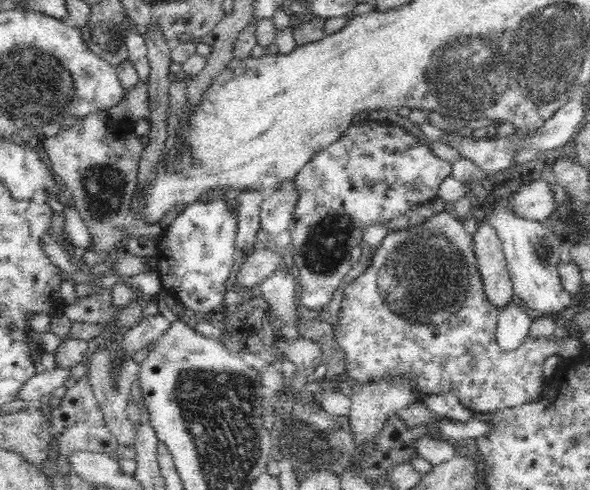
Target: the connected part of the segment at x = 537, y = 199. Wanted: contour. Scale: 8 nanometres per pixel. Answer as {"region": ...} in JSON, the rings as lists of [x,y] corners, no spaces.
{"region":[[[542,178],[527,182],[511,197],[515,214],[531,222],[544,223],[555,212],[557,203],[550,187],[550,180]]]}

